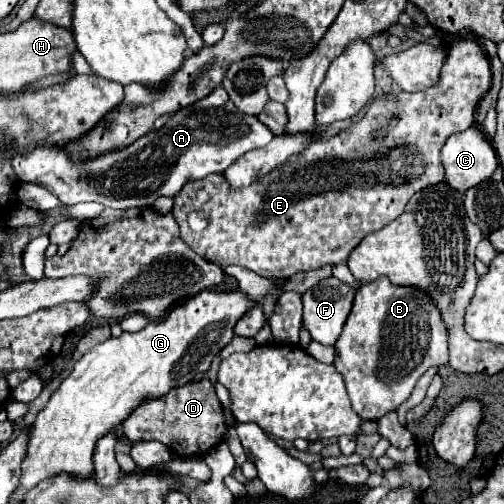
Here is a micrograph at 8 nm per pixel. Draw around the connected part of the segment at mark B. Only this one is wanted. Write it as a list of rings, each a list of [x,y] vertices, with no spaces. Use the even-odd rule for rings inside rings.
[[[378,278],[374,282],[362,284],[356,292],[352,312],[344,324],[344,330],[336,342],[336,360],[334,366],[346,382],[348,396],[352,400],[354,412],[362,420],[380,420],[384,414],[396,410],[414,390],[420,376],[432,368],[448,362],[448,344],[444,322],[438,314],[438,308],[430,298],[416,288],[394,286],[388,278]]]

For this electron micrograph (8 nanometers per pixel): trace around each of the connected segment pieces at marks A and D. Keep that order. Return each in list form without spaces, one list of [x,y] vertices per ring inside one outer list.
[[[218,86],[210,96],[202,98],[200,102],[194,102],[192,106],[176,112],[160,130],[152,130],[128,148],[120,152],[110,152],[104,156],[98,156],[96,160],[90,160],[86,164],[74,164],[62,150],[64,144],[38,144],[32,152],[24,156],[16,156],[12,160],[14,174],[20,182],[34,182],[44,188],[48,188],[62,204],[80,204],[80,202],[98,202],[106,208],[118,208],[118,210],[130,210],[130,208],[148,208],[158,196],[170,196],[174,198],[184,184],[202,180],[210,174],[222,174],[236,158],[246,154],[248,150],[266,146],[274,134],[258,122],[254,116],[246,116],[236,110],[236,106],[230,102],[228,94],[222,86]]]
[[[204,378],[198,382],[190,382],[180,388],[172,388],[166,398],[148,398],[140,402],[136,410],[124,420],[124,438],[130,442],[142,440],[158,440],[166,444],[176,456],[202,458],[212,446],[224,440],[224,416],[220,408],[220,400],[216,396],[214,384]]]

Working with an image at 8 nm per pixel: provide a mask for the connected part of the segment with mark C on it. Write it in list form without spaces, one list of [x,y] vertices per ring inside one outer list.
[[[468,128],[460,134],[452,134],[446,140],[440,156],[442,156],[442,166],[444,166],[444,172],[446,172],[444,182],[448,182],[448,186],[452,186],[452,190],[456,190],[460,194],[470,190],[472,186],[478,186],[480,182],[486,182],[498,166],[494,148],[486,140],[486,136],[476,128]]]

